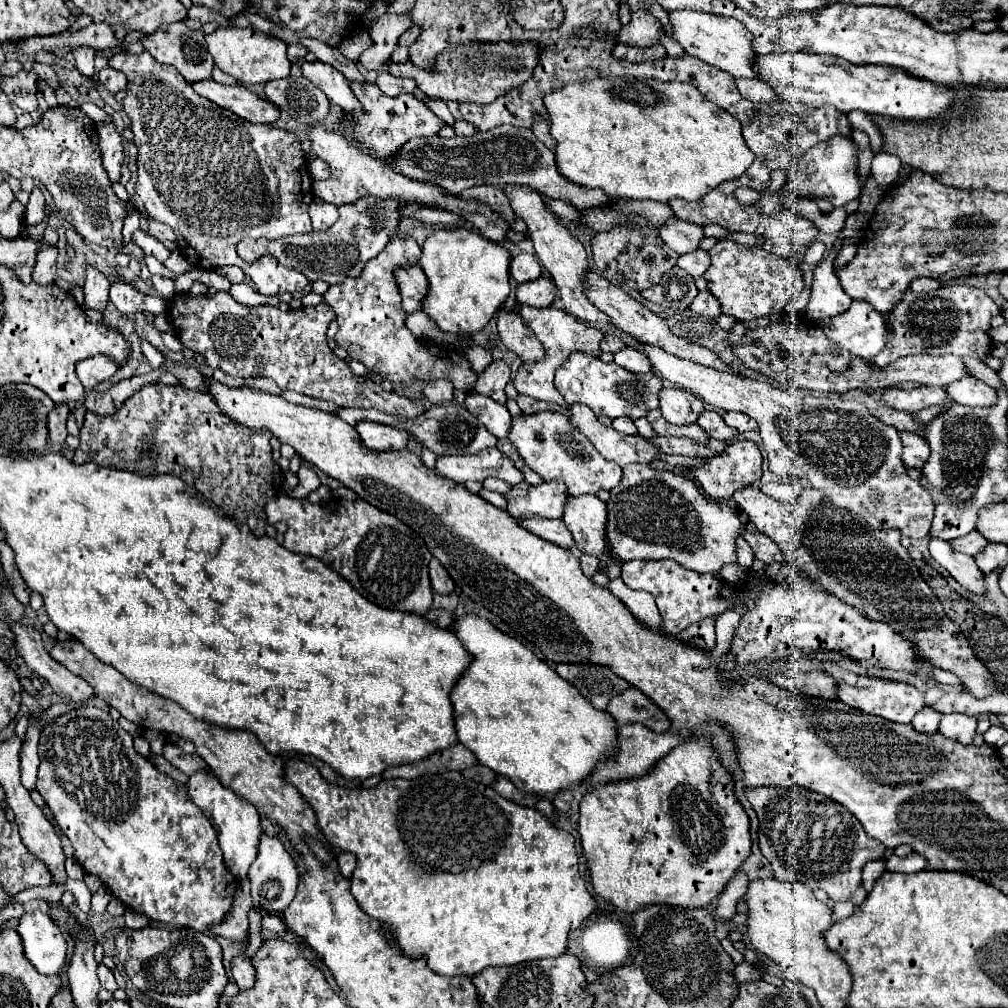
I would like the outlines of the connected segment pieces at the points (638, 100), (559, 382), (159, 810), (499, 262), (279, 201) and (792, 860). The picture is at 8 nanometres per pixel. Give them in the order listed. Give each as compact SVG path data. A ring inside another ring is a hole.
M597 77L593 81L569 83L563 89L545 95L543 101L545 101L547 115L549 115L549 131L551 131L553 139L557 141L555 159L557 159L559 173L575 185L601 187L607 195L613 195L613 197L653 199L653 201L661 201L661 203L667 203L673 197L681 197L685 201L697 201L703 195L707 195L711 189L715 189L719 183L729 181L729 179L737 179L749 167L749 163L753 163L753 159L755 159L755 155L745 145L745 139L741 135L741 125L737 123L737 119L733 119L727 111L721 111L721 107L709 103L697 91L697 87L689 87L687 83L663 83L663 81L657 81L657 79L625 79L625 77L607 79L607 77Z
M575 351L557 369L555 387L565 397L567 403L583 403L583 405L591 407L597 417L607 415L607 417L615 419L615 417L625 415L631 419L639 419L639 417L645 417L647 411L659 407L659 391L663 387L663 381L655 373L645 373L645 375L629 373L629 371L617 367L615 363L603 363L597 357Z
M91 705L79 707L79 709L71 709L71 711L63 713L61 717L49 721L43 727L43 731L41 731L41 743L39 743L39 747L41 747L41 767L39 767L37 791L41 793L41 797L45 799L47 807L51 809L51 813L53 813L59 829L69 837L69 841L71 841L71 845L75 849L75 859L81 863L81 867L87 873L97 875L101 879L101 883L105 887L109 887L111 893L121 903L125 903L129 909L139 911L139 913L145 913L149 919L153 919L157 923L171 923L175 927L191 927L195 931L207 931L209 925L221 923L223 915L229 911L229 907L233 903L233 895L235 895L235 889L237 889L237 881L225 869L215 827L209 823L209 819L205 819L205 815L201 815L201 809L191 801L185 785L181 785L173 777L161 773L149 759L141 757L133 749L133 737L117 721L113 721L107 711L95 709Z
M439 229L427 237L421 249L419 265L427 275L427 295L421 303L421 311L427 313L435 325L445 333L469 335L481 331L489 319L503 307L511 287L509 287L509 263L511 255L507 249L485 239L483 235L469 229Z
M121 51L109 59L109 65L117 71L123 71L129 79L129 93L123 101L123 109L131 119L131 131L139 149L139 179L135 191L149 215L161 223L167 223L175 231L179 251L201 269L215 269L221 265L241 267L241 271L257 285L257 291L263 295L303 291L309 279L295 269L283 267L271 253L263 255L255 263L245 263L235 251L235 245L243 237L263 237L267 241L275 241L311 231L307 207L313 201L313 179L307 171L307 161L299 139L293 133L279 131L269 125L253 125L217 107L215 103L201 99L197 93L193 93L191 85L183 79L181 73L169 65L157 63L149 51L139 55Z
M759 787L749 789L747 799L761 823L759 849L769 859L779 881L799 881L809 889L823 889L833 901L847 901L861 885L863 865L883 857L885 845L881 841L867 837L861 823L843 805L815 791ZM819 817L825 817L823 833L813 837L811 829Z

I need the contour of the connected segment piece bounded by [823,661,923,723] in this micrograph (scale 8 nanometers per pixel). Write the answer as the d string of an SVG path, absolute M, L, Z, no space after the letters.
M825 661L823 665L827 667L827 673L831 673L833 677L839 677L839 691L837 691L839 699L853 709L859 709L859 711L871 713L871 715L879 715L893 723L911 723L913 715L923 709L923 693L911 685L891 683L891 681L881 681L881 679L851 677L837 663L831 663L831 661Z

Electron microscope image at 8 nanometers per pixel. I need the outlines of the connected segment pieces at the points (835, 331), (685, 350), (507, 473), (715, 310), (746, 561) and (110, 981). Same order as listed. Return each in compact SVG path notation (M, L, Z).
M853 301L853 307L845 315L825 319L825 323L817 325L837 345L863 359L875 357L887 343L885 321L865 301Z
M589 271L589 273L585 275L585 295L587 295L587 299L589 299L601 313L605 313L605 315L611 319L611 325L613 325L615 329L633 335L637 341L647 343L647 345L653 345L653 347L661 347L661 349L665 349L667 353L677 355L677 357L681 357L681 359L689 359L689 361L695 361L695 363L701 363L701 365L709 365L709 367L719 369L719 371L725 371L725 373L735 373L731 367L727 367L725 363L721 363L721 359L719 359L713 351L707 351L705 347L697 347L697 345L693 345L693 343L689 343L689 341L685 341L685 339L673 335L673 333L669 331L667 323L665 323L659 315L651 313L645 305L641 305L639 301L635 301L633 297L629 297L621 287L613 285L613 283L607 281L605 277L601 277L601 275Z
M491 447L485 451L479 451L475 455L459 455L459 457L439 457L437 459L437 471L455 481L485 481L487 477L503 479L505 483L513 485L517 479L523 479L523 473L513 467L509 457L505 457L499 449Z
M699 291L689 309L707 317L717 317L721 313L721 305L717 303L717 299L713 299L713 295L709 295L709 291Z
M737 539L737 561L741 563L741 567L751 567L753 563L753 551L743 539Z
M99 965L99 967L97 967L97 975L99 975L99 981L101 981L101 987L105 987L105 989L109 989L109 991L115 991L115 989L117 989L115 977L113 977L113 973L111 973L109 967Z

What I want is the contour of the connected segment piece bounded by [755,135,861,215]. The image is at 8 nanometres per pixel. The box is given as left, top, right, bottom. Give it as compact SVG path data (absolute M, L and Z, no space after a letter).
M837 135L825 143L819 143L803 155L803 159L799 161L799 169L796 169L795 172L791 171L793 175L787 174L787 187L783 187L781 193L777 193L777 195L763 193L761 201L757 201L755 207L763 213L769 213L769 215L781 211L781 207L783 207L781 195L785 191L803 193L813 199L823 197L823 199L829 199L835 207L845 207L849 201L857 199L859 191L861 191L861 183L857 177L857 157L859 157L859 147L853 143L853 139L845 139L845 137Z

